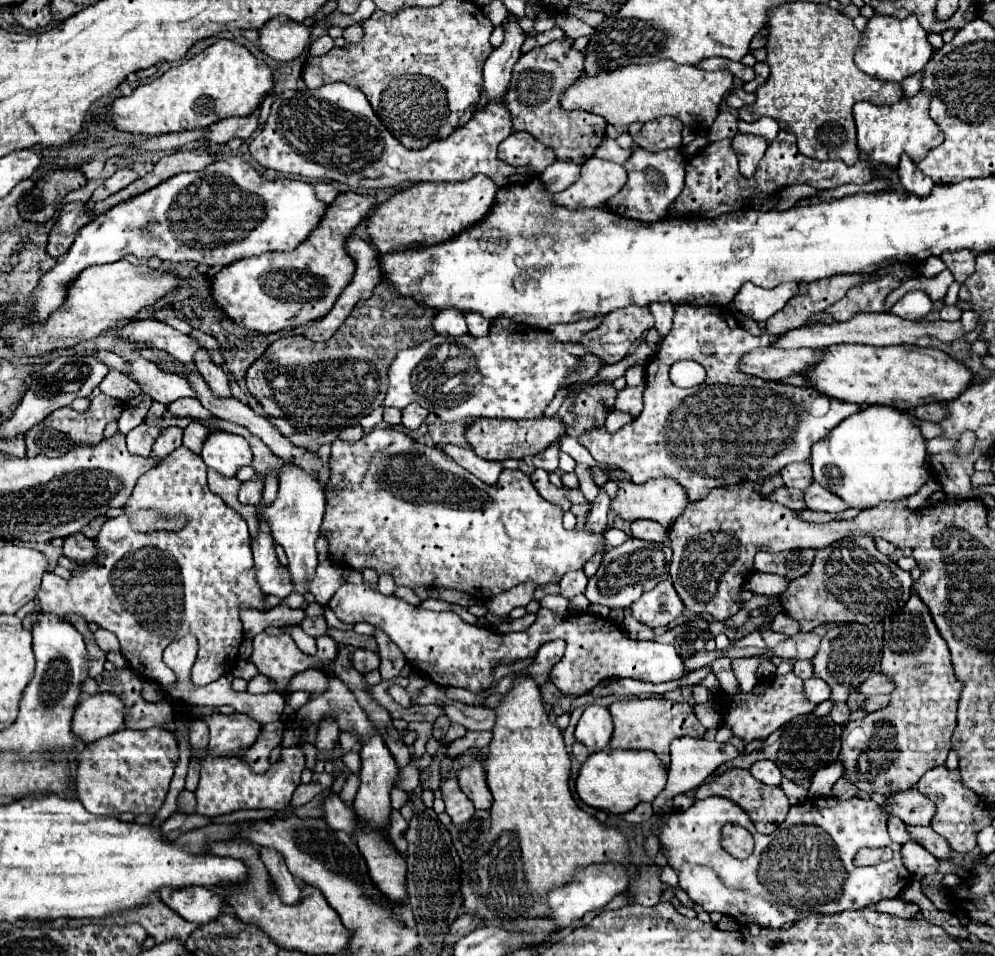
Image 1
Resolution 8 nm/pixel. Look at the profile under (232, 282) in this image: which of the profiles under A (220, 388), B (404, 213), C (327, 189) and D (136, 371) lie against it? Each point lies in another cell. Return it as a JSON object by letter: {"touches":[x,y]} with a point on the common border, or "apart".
{"A":"apart","B":{"touches":[370,212]},"C":{"touches":[334,199]},"D":"apart"}

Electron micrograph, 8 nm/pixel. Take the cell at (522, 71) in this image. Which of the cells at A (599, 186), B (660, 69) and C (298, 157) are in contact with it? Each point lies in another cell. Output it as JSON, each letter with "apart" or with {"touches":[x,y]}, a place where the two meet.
{"A":{"touches":[587,159]},"B":{"touches":[579,108]},"C":{"touches":[509,114]}}

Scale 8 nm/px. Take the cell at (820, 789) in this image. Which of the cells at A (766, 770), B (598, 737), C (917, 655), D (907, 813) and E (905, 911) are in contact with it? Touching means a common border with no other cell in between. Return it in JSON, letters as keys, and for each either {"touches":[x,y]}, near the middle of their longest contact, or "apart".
{"A":"apart","B":"apart","C":{"touches":[842,767]},"D":"apart","E":"apart"}

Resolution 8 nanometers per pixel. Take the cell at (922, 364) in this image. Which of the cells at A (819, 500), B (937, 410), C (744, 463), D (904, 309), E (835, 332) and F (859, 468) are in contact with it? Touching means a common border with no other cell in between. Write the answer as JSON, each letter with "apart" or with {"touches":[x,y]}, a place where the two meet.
{"A":"apart","B":{"touches":[928,403]},"C":{"touches":[833,397]},"D":"apart","E":{"touches":[869,344]},"F":{"touches":[889,405]}}

